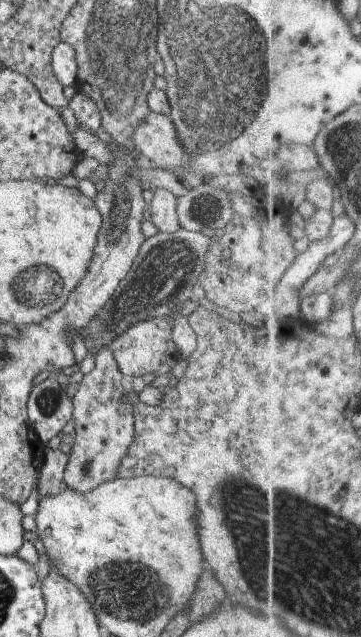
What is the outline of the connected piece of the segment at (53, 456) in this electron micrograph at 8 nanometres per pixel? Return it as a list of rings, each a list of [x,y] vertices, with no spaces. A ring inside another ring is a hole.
[[[45,448],[43,465],[36,483],[40,497],[52,495],[64,487],[62,475],[68,463],[67,456],[58,449]]]

